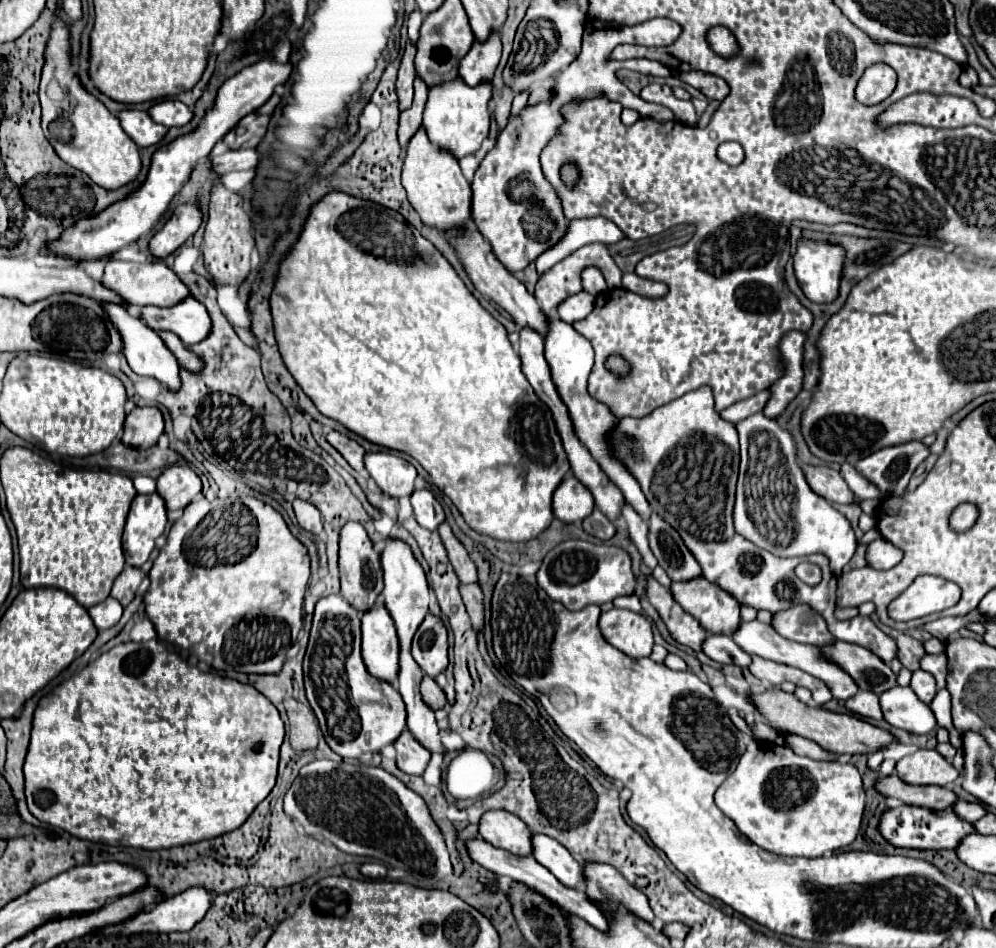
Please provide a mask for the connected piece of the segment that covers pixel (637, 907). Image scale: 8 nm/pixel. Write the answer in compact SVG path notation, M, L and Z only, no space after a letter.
M585 862L585 892L589 898L613 904L613 906L625 906L627 910L633 910L639 918L645 918L647 922L653 922L653 910L649 908L647 896L637 892L635 886L631 886L623 874L609 866L599 862Z

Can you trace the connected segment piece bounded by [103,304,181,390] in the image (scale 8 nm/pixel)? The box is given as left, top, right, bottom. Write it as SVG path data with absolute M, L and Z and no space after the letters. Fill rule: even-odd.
M103 304L103 306L105 306L109 320L115 324L115 328L119 330L119 334L123 338L123 354L125 354L131 370L139 376L155 378L157 382L161 382L169 390L179 390L181 378L179 378L179 372L177 372L177 362L175 362L173 354L169 354L169 350L161 342L161 338L151 328L147 328L141 320L127 314L127 310L123 306L117 306L117 304Z

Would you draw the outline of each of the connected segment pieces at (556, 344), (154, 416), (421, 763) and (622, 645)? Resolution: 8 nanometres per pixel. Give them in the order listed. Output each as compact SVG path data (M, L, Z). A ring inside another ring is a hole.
M549 318L549 332L547 332L547 338L545 338L545 358L551 366L553 382L559 390L559 396L563 398L565 406L569 408L569 414L571 414L571 420L573 420L573 426L575 426L575 434L579 436L583 446L591 452L591 456L599 462L601 470L609 476L609 480L619 486L625 500L643 518L647 518L651 514L651 508L649 508L649 502L647 502L645 494L641 492L639 482L633 480L633 474L629 474L629 470L625 470L625 466L621 466L621 462L615 462L613 450L609 450L609 430L613 430L613 426L617 426L619 418L611 412L609 406L597 402L587 392L587 376L589 376L594 364L594 351L591 343L585 340L571 324L565 324L563 320Z
M155 406L133 408L123 424L123 444L133 448L149 448L163 434L163 416Z
M403 730L403 734L393 742L393 746L397 750L399 770L421 776L429 764L431 752L425 750L425 746L421 746L421 742L417 742L413 734L409 734L409 730Z
M611 608L599 618L599 628L605 640L631 658L645 658L653 648L651 622L637 612Z

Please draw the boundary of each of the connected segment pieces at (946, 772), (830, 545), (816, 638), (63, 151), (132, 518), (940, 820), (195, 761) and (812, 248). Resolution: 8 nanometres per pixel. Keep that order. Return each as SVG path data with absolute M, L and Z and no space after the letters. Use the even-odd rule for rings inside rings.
M917 750L915 754L903 756L895 766L897 776L907 784L937 784L937 786L949 786L959 778L959 772L953 768L951 762L947 762L937 750Z
M763 414L741 420L737 432L741 440L741 466L733 508L737 534L775 556L807 556L821 552L829 556L833 574L841 574L855 552L855 534L849 520L809 488L797 464L793 434Z
M797 604L791 606L789 610L775 612L771 626L783 638L803 644L813 644L813 646L825 646L829 638L833 638L827 630L825 620L815 610L811 610L811 606L805 604Z
M61 10L57 12L57 20L47 44L39 98L43 108L43 134L63 162L67 162L75 170L81 170L97 186L109 192L137 180L141 172L137 144L123 132L117 116L111 114L97 98L87 94L79 78L75 76L75 68L69 56L69 30L65 26Z
M139 494L131 502L123 532L123 552L129 566L141 566L147 562L155 548L155 540L163 534L167 524L167 510L163 498L157 494Z
M899 806L891 808L883 814L879 824L881 834L899 848L923 848L923 850L949 850L955 848L961 838L967 834L973 834L973 824L965 822L961 816L957 816L953 810L929 810L919 806Z
M149 640L145 644L127 642L101 654L83 672L79 672L69 682L65 682L63 686L57 686L53 692L41 698L35 710L29 752L23 766L27 808L37 820L63 828L75 838L89 840L89 842L161 850L163 846L169 848L169 846L209 840L209 838L215 838L215 836L221 836L225 832L239 828L255 810L255 806L263 802L263 798L271 792L277 778L279 746L283 742L283 736L285 736L285 728L283 728L283 720L277 708L253 686L241 684L231 678L223 678L213 672L201 672L195 666L187 666L187 662L183 662L175 652L167 652L167 648L159 644L157 640Z
M801 238L795 254L795 274L809 300L827 304L837 298L845 248L823 240Z

